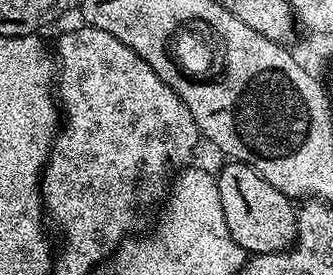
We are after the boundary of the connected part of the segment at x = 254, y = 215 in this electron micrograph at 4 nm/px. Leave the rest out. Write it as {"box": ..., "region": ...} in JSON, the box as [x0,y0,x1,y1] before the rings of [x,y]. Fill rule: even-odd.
{"box":[216,160,297,255],"region":[[[230,160],[229,165],[216,174],[217,186],[219,187],[219,199],[223,199],[223,215],[227,219],[227,231],[231,231],[231,239],[239,243],[239,247],[246,254],[256,255],[259,253],[283,253],[293,247],[297,240],[297,209],[294,202],[283,191],[271,187],[263,175],[259,175],[251,167],[247,167],[241,161]]]}

